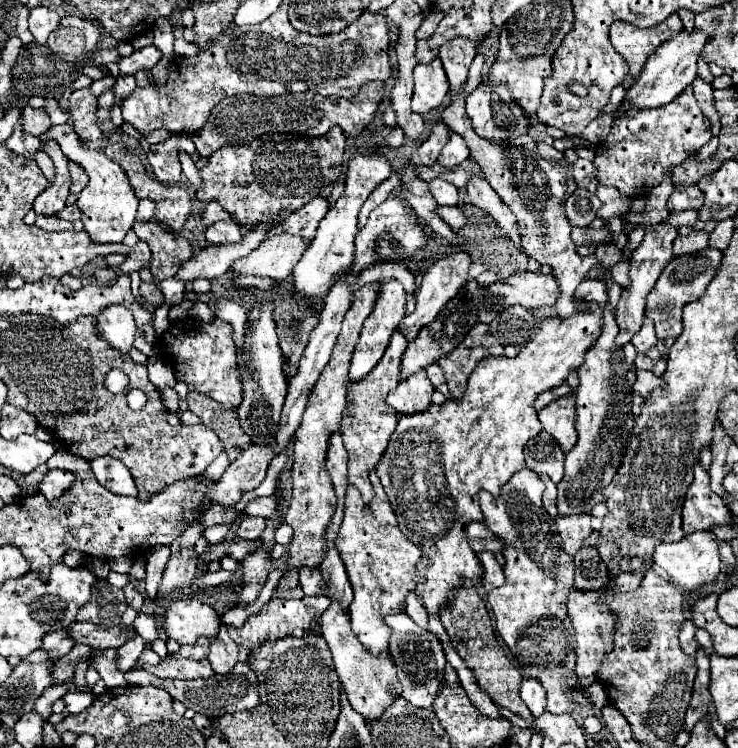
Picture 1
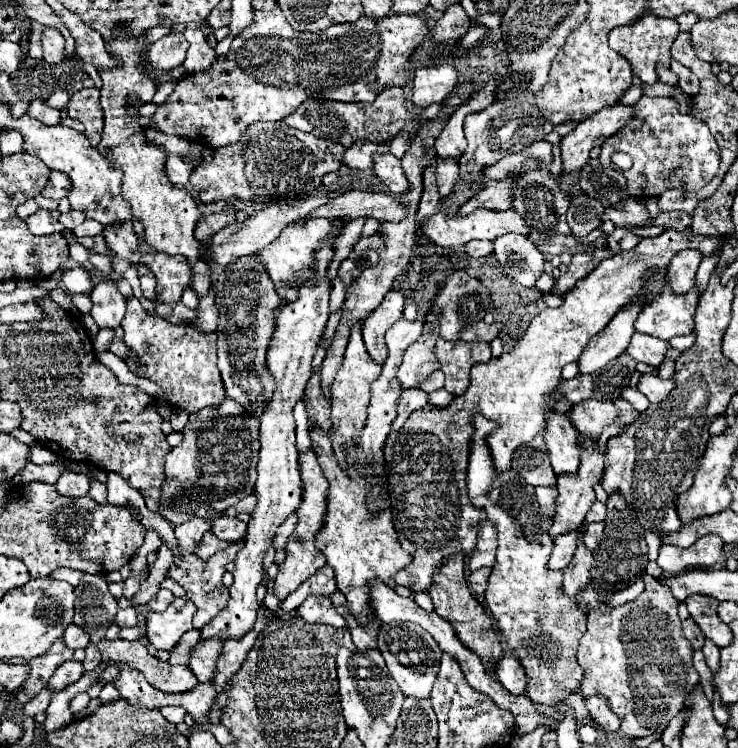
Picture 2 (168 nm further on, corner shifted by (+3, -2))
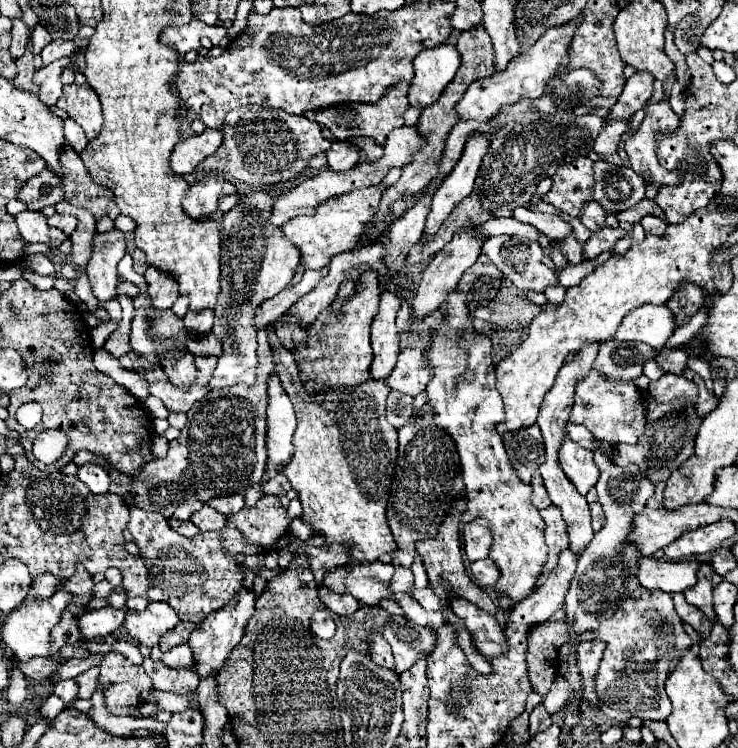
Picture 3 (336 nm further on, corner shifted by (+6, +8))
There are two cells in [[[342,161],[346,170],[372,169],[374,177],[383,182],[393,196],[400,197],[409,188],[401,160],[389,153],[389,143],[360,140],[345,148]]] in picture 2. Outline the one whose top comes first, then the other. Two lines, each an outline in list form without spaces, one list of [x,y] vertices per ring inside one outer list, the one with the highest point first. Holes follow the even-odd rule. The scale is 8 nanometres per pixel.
[[[360,140],[345,148],[342,161],[346,170],[367,170],[373,168],[373,154],[389,153],[389,143],[375,144],[369,140]]]
[[[391,153],[373,154],[373,175],[388,187],[389,193],[400,197],[408,190],[409,183],[401,166],[401,160]]]

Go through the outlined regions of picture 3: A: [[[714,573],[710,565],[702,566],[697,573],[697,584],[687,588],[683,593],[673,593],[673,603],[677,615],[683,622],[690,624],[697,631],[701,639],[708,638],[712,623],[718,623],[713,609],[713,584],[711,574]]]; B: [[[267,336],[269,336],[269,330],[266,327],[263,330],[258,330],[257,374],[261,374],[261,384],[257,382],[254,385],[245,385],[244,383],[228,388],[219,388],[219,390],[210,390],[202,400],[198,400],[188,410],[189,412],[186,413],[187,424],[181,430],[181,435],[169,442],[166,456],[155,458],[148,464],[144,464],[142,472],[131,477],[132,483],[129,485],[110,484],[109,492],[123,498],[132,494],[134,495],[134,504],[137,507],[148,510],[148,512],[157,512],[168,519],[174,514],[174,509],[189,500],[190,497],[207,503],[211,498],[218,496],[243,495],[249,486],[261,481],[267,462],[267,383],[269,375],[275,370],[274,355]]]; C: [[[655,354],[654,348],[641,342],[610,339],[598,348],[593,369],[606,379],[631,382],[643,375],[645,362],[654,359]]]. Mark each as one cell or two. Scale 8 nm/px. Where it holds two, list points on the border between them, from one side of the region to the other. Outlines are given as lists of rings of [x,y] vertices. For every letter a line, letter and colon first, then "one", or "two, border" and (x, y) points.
A: two, border (683, 593), (684, 597), (712, 622)
B: one
C: one

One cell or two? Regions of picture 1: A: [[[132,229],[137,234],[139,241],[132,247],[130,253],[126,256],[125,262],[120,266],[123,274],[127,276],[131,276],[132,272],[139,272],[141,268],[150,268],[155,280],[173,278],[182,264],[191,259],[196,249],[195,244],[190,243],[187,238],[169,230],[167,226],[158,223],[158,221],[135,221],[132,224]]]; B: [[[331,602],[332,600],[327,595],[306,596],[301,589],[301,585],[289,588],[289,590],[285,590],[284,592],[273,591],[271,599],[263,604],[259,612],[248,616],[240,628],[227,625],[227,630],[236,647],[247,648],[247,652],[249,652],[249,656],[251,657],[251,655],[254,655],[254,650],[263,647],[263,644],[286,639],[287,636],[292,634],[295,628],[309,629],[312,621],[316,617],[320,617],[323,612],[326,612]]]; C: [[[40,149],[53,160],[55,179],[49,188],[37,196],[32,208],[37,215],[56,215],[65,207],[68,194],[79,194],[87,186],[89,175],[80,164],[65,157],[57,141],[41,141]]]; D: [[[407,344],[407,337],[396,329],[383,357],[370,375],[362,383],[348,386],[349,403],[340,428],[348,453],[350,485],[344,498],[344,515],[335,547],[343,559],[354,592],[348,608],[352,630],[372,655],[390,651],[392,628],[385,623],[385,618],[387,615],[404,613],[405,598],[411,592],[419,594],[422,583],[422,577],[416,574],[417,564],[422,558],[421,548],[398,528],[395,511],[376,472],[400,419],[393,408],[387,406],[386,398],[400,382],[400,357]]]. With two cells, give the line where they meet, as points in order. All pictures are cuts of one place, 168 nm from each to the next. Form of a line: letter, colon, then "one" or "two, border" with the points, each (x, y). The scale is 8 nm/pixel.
A: two, border (139, 240), (146, 244), (151, 254), (150, 267)
B: one
C: two, border (70, 161), (67, 165), (70, 192)
D: two, border (375, 470), (369, 473), (369, 481), (374, 495), (368, 503), (350, 485)

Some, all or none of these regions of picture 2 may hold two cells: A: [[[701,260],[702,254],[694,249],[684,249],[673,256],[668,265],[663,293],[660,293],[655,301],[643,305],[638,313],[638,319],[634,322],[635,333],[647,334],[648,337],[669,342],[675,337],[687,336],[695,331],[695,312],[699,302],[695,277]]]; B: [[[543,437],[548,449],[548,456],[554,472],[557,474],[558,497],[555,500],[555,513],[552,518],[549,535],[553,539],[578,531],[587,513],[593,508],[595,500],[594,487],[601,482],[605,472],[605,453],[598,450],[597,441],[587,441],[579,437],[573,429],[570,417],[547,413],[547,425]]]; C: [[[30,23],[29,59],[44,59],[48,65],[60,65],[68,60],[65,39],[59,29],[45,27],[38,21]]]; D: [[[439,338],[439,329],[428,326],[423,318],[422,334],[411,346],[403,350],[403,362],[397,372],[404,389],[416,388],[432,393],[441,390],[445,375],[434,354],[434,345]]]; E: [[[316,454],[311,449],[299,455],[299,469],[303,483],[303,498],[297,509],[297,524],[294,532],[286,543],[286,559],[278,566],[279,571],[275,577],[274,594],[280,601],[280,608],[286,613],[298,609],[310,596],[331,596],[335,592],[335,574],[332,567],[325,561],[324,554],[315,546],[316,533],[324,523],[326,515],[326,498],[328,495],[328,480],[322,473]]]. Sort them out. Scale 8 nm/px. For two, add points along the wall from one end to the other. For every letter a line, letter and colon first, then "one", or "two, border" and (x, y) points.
A: two, border (668, 280), (668, 287), (678, 296), (689, 292), (695, 285)
B: two, border (579, 437), (580, 462), (577, 470), (574, 473), (557, 476)
C: two, border (45, 27), (40, 38), (43, 58)
D: two, border (440, 369), (434, 369), (426, 377), (422, 378), (415, 385), (416, 387)
E: two, border (326, 564), (322, 565), (292, 591), (287, 598), (280, 602)

